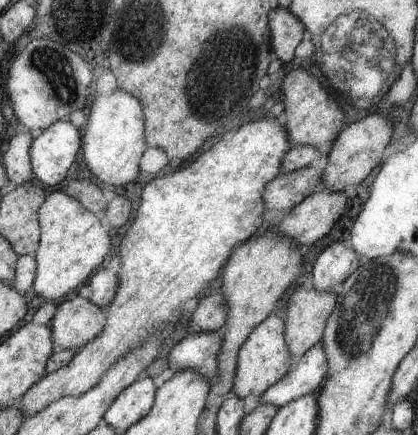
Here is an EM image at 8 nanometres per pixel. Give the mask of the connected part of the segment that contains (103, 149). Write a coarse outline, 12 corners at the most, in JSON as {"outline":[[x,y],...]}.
{"outline":[[96,93],[83,138],[98,180],[126,185],[146,151],[140,99]]}

